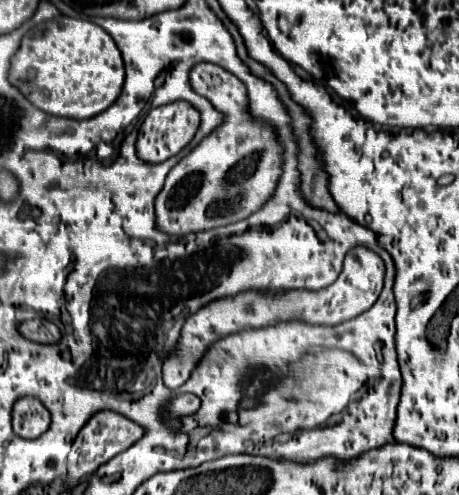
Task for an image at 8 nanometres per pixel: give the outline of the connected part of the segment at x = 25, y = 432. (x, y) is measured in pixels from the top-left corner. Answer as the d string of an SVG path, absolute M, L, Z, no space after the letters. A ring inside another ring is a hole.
M24 396L12 408L12 428L18 436L40 436L48 430L50 414L38 398Z

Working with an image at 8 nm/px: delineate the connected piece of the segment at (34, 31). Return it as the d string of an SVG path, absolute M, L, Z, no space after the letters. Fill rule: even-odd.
M58 16L30 28L28 34L22 38L22 54L18 50L12 58L10 82L18 86L20 92L36 108L54 116L82 120L82 118L92 118L104 112L118 100L118 96L122 94L122 84L124 84L124 60L116 42L104 28L88 20Z

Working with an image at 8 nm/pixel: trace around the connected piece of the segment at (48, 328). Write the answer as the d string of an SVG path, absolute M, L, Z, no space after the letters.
M30 320L30 322L22 322L18 332L28 338L28 340L36 340L36 342L58 342L60 340L60 330L56 324L48 322L48 320Z

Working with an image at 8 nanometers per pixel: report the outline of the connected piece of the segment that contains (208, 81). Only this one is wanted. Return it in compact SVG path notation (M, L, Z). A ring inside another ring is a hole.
M196 64L190 70L190 84L192 88L208 98L216 110L224 114L224 124L206 136L188 156L184 156L168 174L162 192L156 196L156 222L162 232L172 236L184 236L188 232L210 230L216 226L234 224L238 220L248 218L250 214L258 212L276 192L276 180L282 176L284 164L284 148L278 142L276 128L264 120L256 120L248 110L248 92L244 84L232 76L228 70L220 68L218 64Z

